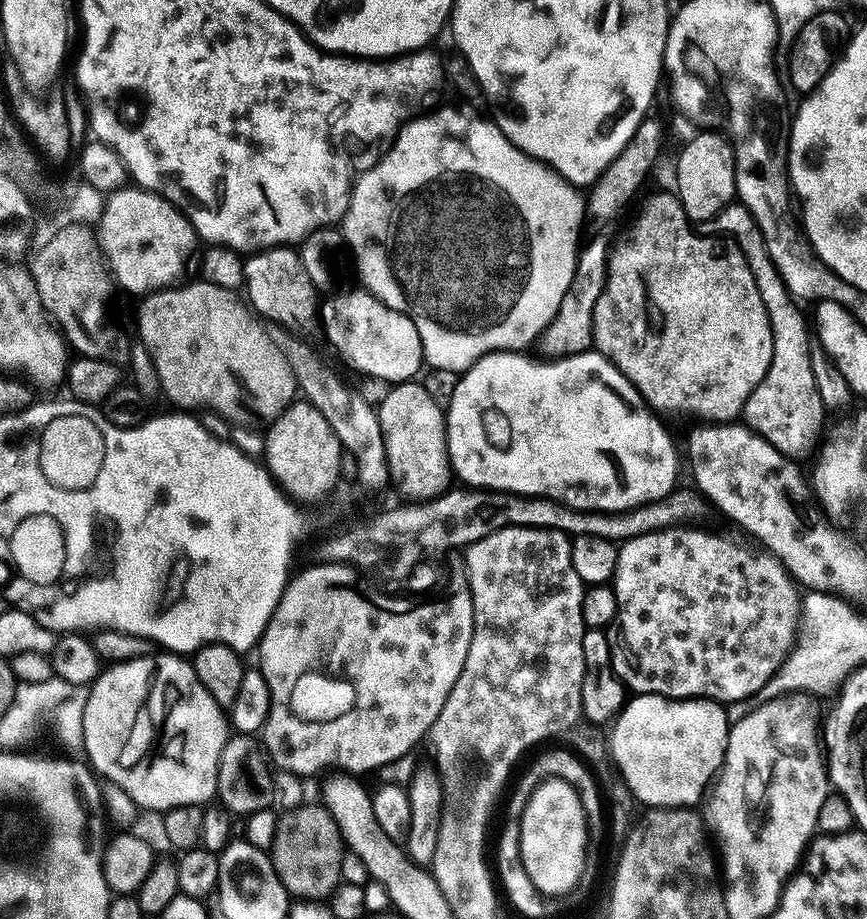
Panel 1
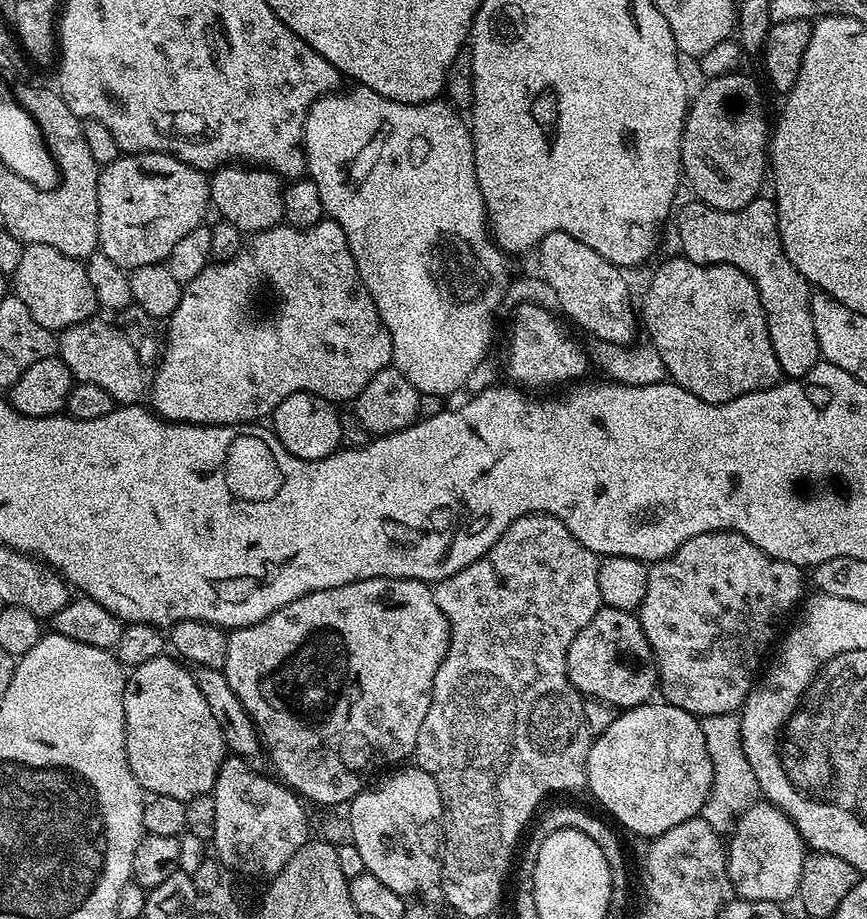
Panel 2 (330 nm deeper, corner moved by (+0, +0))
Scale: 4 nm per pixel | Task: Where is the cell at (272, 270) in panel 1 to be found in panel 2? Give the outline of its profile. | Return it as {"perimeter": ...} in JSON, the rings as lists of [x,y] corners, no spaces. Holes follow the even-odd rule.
{"perimeter":[[[240,162],[223,165],[211,173],[208,194],[210,204],[221,213],[223,219],[230,221],[241,234],[255,234],[265,232],[267,228],[277,227],[284,220],[283,194],[285,187],[282,185],[281,177],[277,176],[267,166],[245,166]]]}

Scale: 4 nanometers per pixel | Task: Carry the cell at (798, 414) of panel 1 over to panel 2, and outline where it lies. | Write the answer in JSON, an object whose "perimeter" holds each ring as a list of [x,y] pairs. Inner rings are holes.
{"perimeter":[[[764,194],[757,196],[755,200],[742,206],[742,210],[718,210],[695,198],[689,199],[689,204],[682,205],[681,203],[675,213],[676,236],[680,239],[681,250],[684,251],[681,252],[683,259],[695,264],[729,264],[742,270],[742,274],[746,274],[746,278],[754,282],[758,290],[758,298],[766,313],[766,326],[770,330],[770,346],[774,346],[774,358],[778,358],[781,373],[788,378],[799,378],[810,370],[814,370],[814,366],[822,360],[818,334],[814,334],[814,318],[812,317],[814,292],[808,279],[798,274],[790,258],[786,258],[778,230],[776,201],[769,197],[767,200],[766,196]]]}

